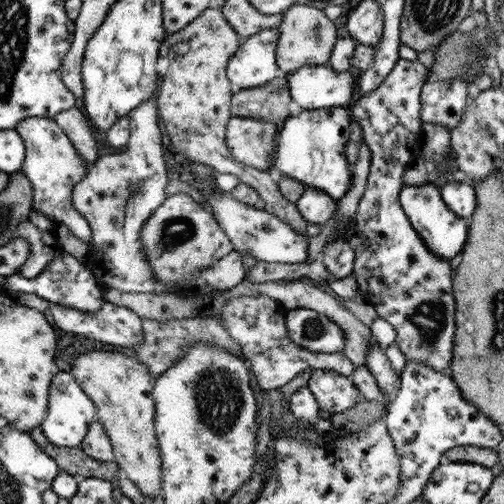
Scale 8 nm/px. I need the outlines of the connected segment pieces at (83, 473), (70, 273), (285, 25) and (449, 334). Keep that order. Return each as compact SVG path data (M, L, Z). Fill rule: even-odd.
M37 427L30 433L34 443L40 447L46 454L49 454L57 465L59 471L65 471L67 474L81 478L102 478L117 484L116 476L119 473L119 466L114 462L99 462L80 448L58 447L51 444Z
M62 248L54 255L52 261L48 261L48 265L36 277L27 279L23 276L14 273L7 276L2 283L2 288L6 288L6 292L22 291L27 293L34 293L40 298L45 298L52 304L59 304L82 311L98 311L104 298L101 292L101 286L96 281L96 277L92 271L81 263L75 256L68 254Z
M294 4L282 12L283 19L278 28L277 66L282 75L292 74L302 66L327 65L331 61L331 55L338 36L336 26L332 20L326 17L324 10Z
M399 59L394 69L388 73L384 82L376 89L364 93L358 102L352 102L349 113L363 131L363 137L371 150L370 172L366 189L356 207L356 214L351 221L351 230L346 240L354 249L355 259L353 274L359 286L360 294L370 303L380 318L390 322L396 330L395 342L404 352L407 360L416 360L424 366L430 366L436 372L449 370L454 350L454 334L456 328L456 301L454 296L453 274L455 263L440 258L428 250L418 232L410 224L408 216L400 205L400 190L405 184L404 170L412 163L412 150L418 145L421 135L422 101L420 94L428 76L428 68L419 61L411 62Z

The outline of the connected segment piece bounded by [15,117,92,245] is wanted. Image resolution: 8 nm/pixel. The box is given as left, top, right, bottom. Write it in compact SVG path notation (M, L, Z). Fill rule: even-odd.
M24 118L15 129L25 144L25 160L20 171L32 182L33 209L46 212L55 221L55 226L68 226L68 230L76 238L90 245L92 229L88 221L74 208L72 201L74 185L86 176L89 165L82 162L78 150L54 119Z

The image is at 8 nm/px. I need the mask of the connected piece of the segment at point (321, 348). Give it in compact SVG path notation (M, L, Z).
M298 307L286 314L286 327L290 339L312 352L344 352L346 336L342 328L333 323L325 314Z

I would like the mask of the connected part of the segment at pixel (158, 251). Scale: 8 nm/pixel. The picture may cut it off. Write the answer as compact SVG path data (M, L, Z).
M188 194L168 196L162 206L158 206L152 216L144 222L140 239L146 251L146 261L150 263L154 277L164 285L186 283L198 269L210 267L216 261L234 251L232 241L224 233L212 213L196 203Z

